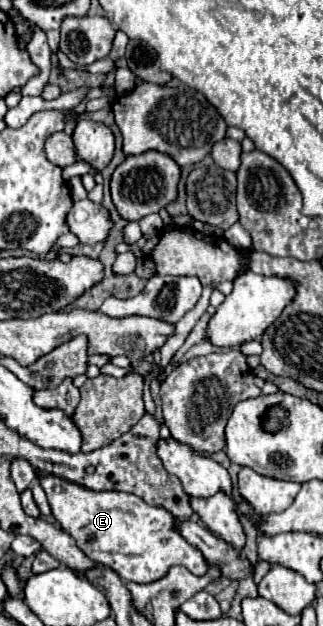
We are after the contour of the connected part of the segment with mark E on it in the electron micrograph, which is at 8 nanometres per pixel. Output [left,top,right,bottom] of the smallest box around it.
[38,476,208,584]

